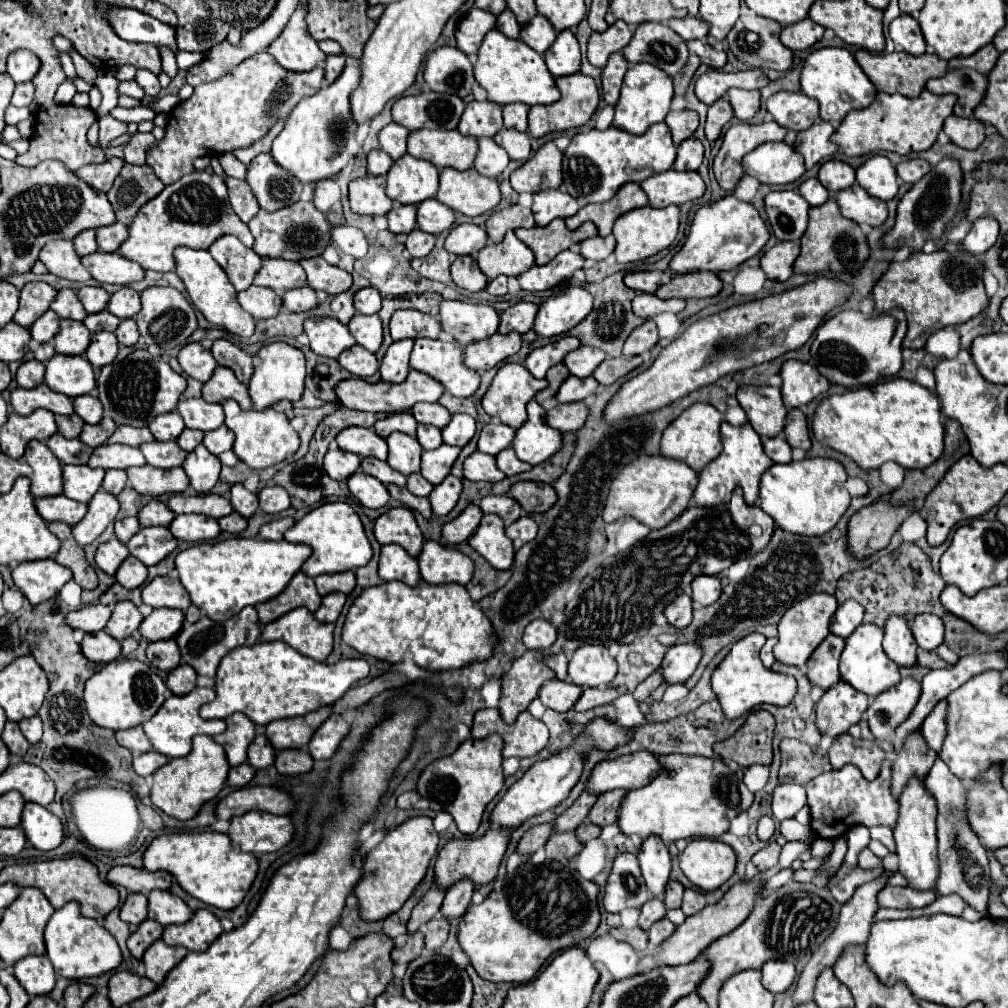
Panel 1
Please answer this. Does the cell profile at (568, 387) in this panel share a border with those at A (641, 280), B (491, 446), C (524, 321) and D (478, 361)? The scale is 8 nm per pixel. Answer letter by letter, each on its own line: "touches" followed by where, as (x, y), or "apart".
A: apart
B: apart
C: apart
D: apart

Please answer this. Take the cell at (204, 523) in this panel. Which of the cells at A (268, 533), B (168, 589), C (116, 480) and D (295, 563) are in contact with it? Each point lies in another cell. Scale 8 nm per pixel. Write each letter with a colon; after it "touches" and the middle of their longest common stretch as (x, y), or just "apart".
A: apart
B: apart
C: apart
D: touches (203, 541)

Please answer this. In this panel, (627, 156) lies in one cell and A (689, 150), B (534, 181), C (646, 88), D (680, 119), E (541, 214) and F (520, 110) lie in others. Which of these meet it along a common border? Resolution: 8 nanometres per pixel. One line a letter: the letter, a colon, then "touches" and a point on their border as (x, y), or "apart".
A: touches (674, 158)
B: touches (561, 171)
C: touches (635, 133)
D: touches (669, 133)
E: touches (572, 195)
F: apart

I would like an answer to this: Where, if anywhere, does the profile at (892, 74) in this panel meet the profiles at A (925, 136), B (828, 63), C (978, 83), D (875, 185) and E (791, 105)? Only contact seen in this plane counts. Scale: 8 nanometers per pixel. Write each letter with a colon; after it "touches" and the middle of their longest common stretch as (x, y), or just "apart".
A: touches (900, 94)
B: touches (865, 73)
C: touches (935, 77)
D: apart
E: apart

